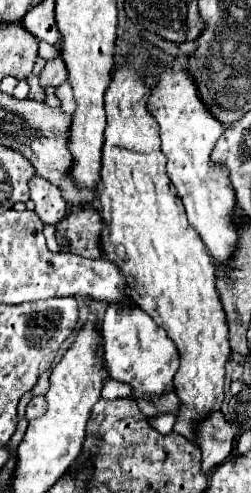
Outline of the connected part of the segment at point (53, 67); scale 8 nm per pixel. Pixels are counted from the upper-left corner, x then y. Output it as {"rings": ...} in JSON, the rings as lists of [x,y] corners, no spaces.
{"rings":[[[59,56],[53,58],[53,60],[49,60],[49,62],[45,64],[45,68],[43,68],[39,80],[41,80],[41,86],[43,86],[43,88],[49,88],[49,86],[57,88],[59,84],[63,84],[63,82],[67,80],[65,62],[63,62]]]}

